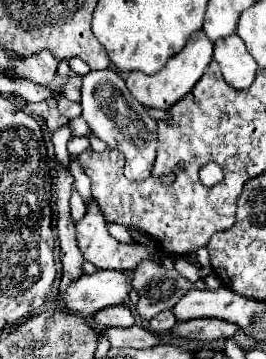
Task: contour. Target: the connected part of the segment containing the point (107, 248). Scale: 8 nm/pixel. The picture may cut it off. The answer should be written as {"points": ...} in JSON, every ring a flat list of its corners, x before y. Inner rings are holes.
{"points":[[91,197,87,203,87,211,83,215,81,221,75,223,77,227,77,241,79,241,79,249,85,257,85,261,93,263,97,269,121,269,121,271,133,271,143,259,151,259,151,261,159,261,157,251,153,247,135,243,135,245,127,245,127,243,119,243,115,237,109,235,107,231,107,221,103,219,101,209,97,207,95,199]]}

